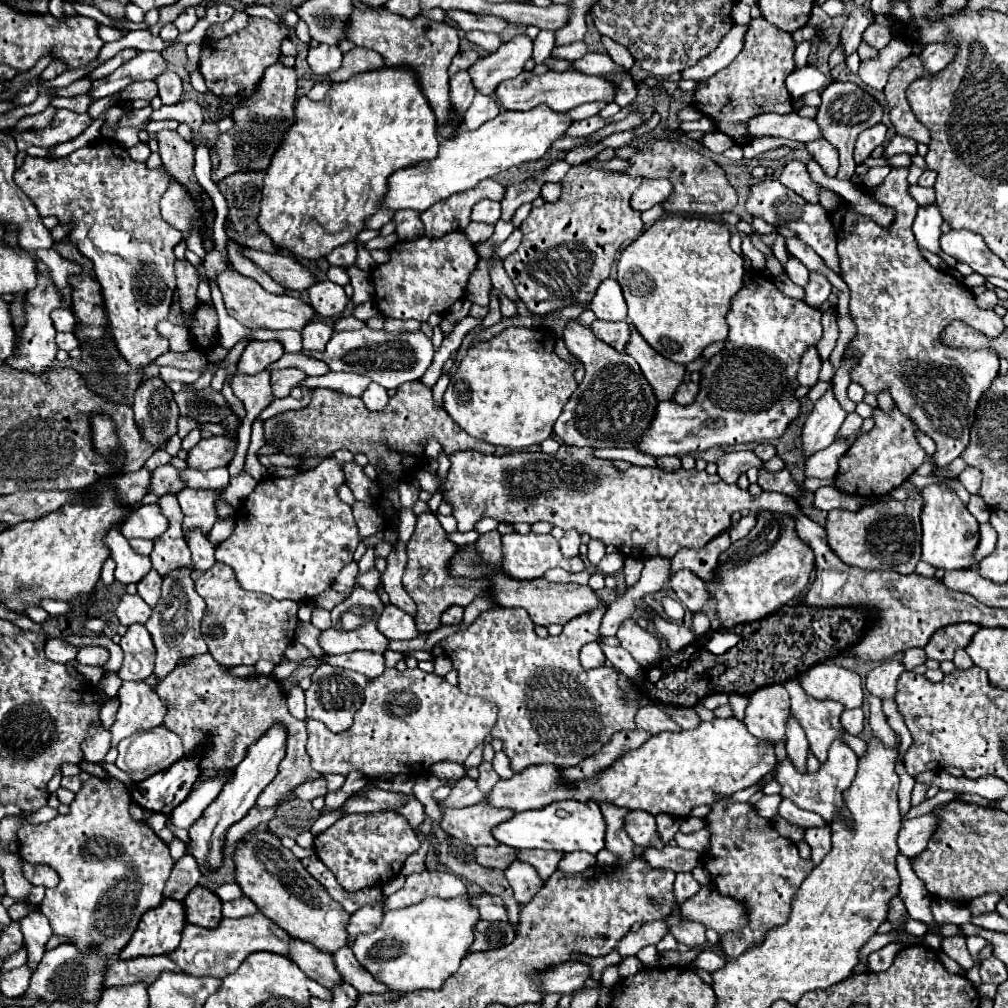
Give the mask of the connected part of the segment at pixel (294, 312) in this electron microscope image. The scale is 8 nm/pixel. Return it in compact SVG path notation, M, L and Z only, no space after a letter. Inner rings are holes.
M233 269L219 271L215 275L215 283L223 295L227 313L251 329L297 329L301 331L315 315L315 311L301 299L295 299L291 295L273 295L265 291L255 279L245 277Z

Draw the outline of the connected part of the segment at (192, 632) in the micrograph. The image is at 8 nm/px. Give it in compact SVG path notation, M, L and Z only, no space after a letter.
M191 569L173 571L163 579L161 599L159 599L157 607L153 609L149 621L145 623L147 631L153 637L155 649L157 649L155 669L153 669L153 675L157 677L157 681L163 679L165 675L169 675L177 667L179 659L189 657L189 655L207 653L207 645L201 637L201 617L205 611L205 603L193 589L193 581L189 579L189 573L191 573Z

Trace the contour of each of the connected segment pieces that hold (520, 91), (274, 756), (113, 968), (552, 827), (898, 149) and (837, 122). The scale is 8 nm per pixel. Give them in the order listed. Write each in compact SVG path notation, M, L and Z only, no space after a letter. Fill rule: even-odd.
M521 71L521 75L517 75L515 79L501 81L499 87L495 89L495 95L497 95L501 107L505 107L509 111L529 111L529 109L545 103L553 111L565 113L577 105L591 103L591 101L613 101L615 85L601 75L583 75L577 71L565 71L565 73L549 71L545 75L537 75L533 71Z
M273 725L257 743L253 743L249 747L245 759L237 765L231 781L223 785L219 797L205 809L203 817L191 825L189 843L187 843L185 853L195 855L195 861L203 875L211 875L213 871L217 871L223 865L223 847L225 847L227 829L233 823L241 821L251 807L255 807L255 801L261 795L261 791L275 779L277 767L279 767L281 759L285 757L285 739L287 739L285 729Z
M157 955L157 957L137 957L129 961L117 961L107 967L105 973L105 987L113 985L133 985L133 983L145 983L151 985L163 971L181 973L181 969L169 959L169 955Z
M555 801L539 811L521 811L515 813L513 819L499 823L493 827L493 837L509 845L513 849L547 849L547 851L587 851L591 855L597 855L605 847L605 819L599 811L599 805L593 801L579 803L579 801ZM563 809L569 815L559 817L557 811Z
M895 135L895 137L891 139L891 143L885 147L883 159L887 159L887 157L893 157L893 155L897 155L897 153L911 153L911 155L915 155L915 153L917 153L915 145L917 145L917 143L915 143L913 139L909 139L909 137L903 137L903 135Z
M837 81L821 93L823 103L821 103L821 113L817 115L817 123L821 125L823 137L839 149L839 157L841 157L839 179L851 179L855 173L857 165L853 163L853 147L855 147L859 133L877 125L883 119L883 107L879 105L879 101L873 95L869 95L869 97L867 95L869 93L865 89L861 89L859 85L855 85L851 81L847 81L847 83Z

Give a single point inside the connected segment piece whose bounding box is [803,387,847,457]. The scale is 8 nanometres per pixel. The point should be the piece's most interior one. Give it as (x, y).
(827, 415)

